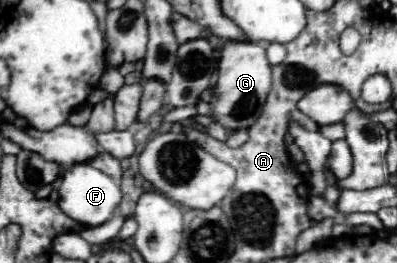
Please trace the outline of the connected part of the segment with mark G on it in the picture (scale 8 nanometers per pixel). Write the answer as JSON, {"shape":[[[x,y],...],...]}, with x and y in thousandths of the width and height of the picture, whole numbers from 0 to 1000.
{"shape":[[[662,160],[567,167],[552,236],[552,289],[531,373],[537,449],[577,502],[627,494],[657,441],[673,365],[683,350],[683,251],[668,213]]]}

